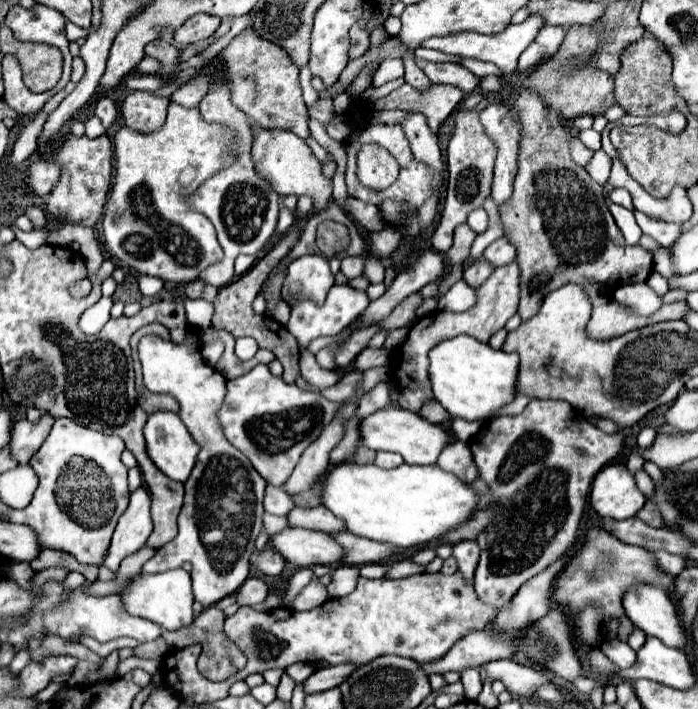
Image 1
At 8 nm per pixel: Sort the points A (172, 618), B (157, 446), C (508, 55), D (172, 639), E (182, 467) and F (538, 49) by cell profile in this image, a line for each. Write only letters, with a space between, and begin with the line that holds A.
A
B E
C
D
F

